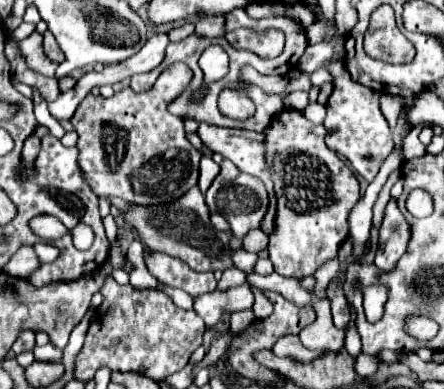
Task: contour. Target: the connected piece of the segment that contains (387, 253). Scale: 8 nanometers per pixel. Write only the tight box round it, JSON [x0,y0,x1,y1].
[375,198,411,270]

